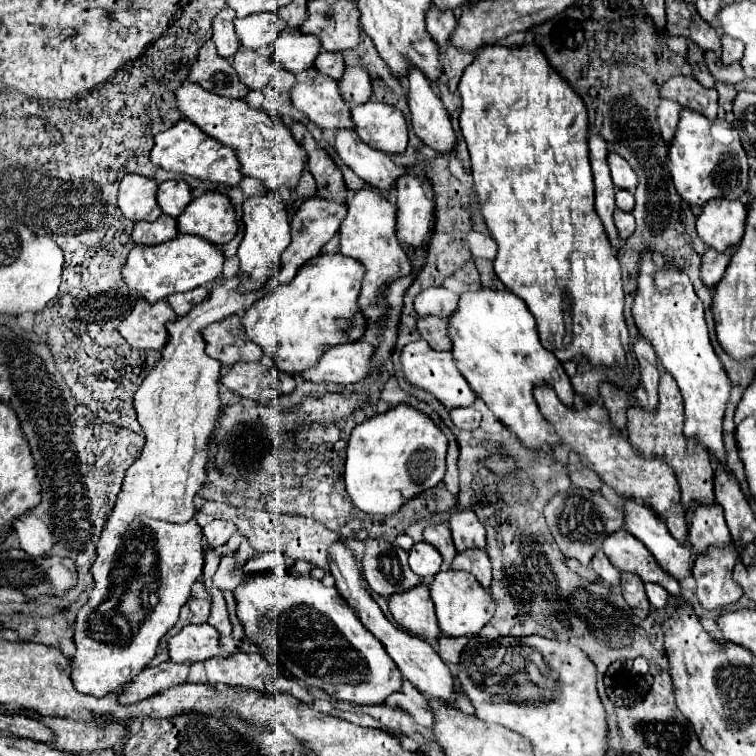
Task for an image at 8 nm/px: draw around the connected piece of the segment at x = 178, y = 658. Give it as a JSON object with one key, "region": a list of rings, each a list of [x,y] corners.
{"region":[[[208,623],[184,627],[176,637],[170,639],[168,647],[174,663],[196,663],[218,655],[228,655],[220,647],[220,633]]]}

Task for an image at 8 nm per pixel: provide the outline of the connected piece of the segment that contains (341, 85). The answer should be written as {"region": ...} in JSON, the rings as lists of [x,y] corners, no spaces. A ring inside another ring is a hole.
{"region":[[[346,67],[342,79],[338,81],[338,89],[342,99],[350,105],[366,103],[372,97],[372,83],[362,67]]]}

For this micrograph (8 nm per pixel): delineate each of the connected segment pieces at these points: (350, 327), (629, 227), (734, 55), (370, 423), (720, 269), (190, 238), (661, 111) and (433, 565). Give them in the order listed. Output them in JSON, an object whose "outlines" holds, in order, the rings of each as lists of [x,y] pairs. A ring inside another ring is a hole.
{"outlines":[[[[340,253],[316,255],[306,261],[294,279],[280,285],[270,295],[258,297],[244,313],[246,335],[274,359],[276,367],[288,375],[300,375],[334,345],[360,341],[366,321],[358,307],[358,291],[364,267],[356,259]]],[[[620,209],[614,211],[614,223],[616,223],[618,233],[620,233],[620,237],[622,237],[624,241],[626,241],[626,239],[634,233],[634,229],[636,229],[636,225],[634,225],[634,215],[632,215],[632,213],[626,213],[626,211],[620,211]]],[[[722,35],[722,61],[726,65],[734,63],[734,61],[740,61],[742,59],[742,53],[744,53],[744,43],[738,41],[738,39],[732,39],[730,35]]],[[[400,403],[386,413],[376,413],[362,423],[358,423],[350,435],[348,449],[346,449],[346,491],[352,497],[354,505],[368,513],[390,515],[398,511],[414,493],[422,493],[444,479],[446,473],[446,449],[448,439],[440,431],[440,427],[422,411],[414,409],[412,405]]],[[[706,249],[706,253],[702,255],[702,263],[700,263],[700,279],[702,279],[702,283],[706,283],[706,287],[712,289],[720,283],[732,253],[734,253],[734,249],[726,251],[726,255],[718,255],[718,251],[714,251],[714,249]]],[[[178,235],[162,245],[134,245],[128,261],[122,267],[122,277],[130,289],[134,289],[148,303],[166,299],[178,291],[190,291],[198,285],[216,281],[222,277],[224,253],[218,245],[200,239],[198,235]]],[[[662,99],[660,107],[658,107],[658,123],[662,129],[662,139],[666,143],[670,143],[674,137],[676,125],[680,121],[680,111],[682,111],[682,107],[674,101],[668,101],[668,99]]],[[[426,541],[414,543],[414,547],[410,549],[410,567],[416,575],[428,581],[440,571],[440,565],[442,565],[442,555],[438,553],[436,547],[432,547]]]]}

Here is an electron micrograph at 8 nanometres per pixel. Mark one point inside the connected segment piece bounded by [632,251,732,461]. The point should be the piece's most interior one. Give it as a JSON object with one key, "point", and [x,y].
{"point":[666,309]}

